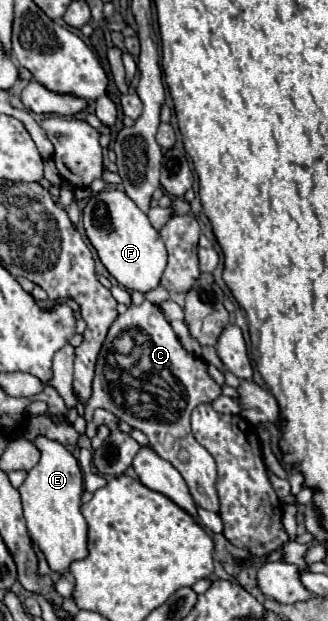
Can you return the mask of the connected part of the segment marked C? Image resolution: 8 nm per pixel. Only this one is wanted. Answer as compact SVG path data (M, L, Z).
M144 301L142 305L130 305L126 313L118 315L110 325L102 351L98 355L92 397L86 405L86 421L90 421L94 409L106 409L134 429L140 429L156 455L166 459L184 477L198 507L218 511L216 497L216 461L204 449L188 429L190 413L200 403L212 403L222 395L222 389L208 375L206 361L190 355L164 313Z

